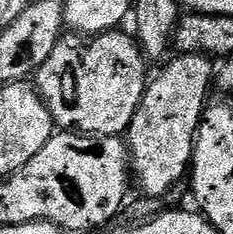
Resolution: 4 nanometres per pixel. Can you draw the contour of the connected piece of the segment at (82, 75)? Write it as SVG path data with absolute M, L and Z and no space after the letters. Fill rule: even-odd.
M119 29L106 31L90 42L74 33L68 34L60 38L45 65L35 72L34 86L55 120L56 128L81 135L122 136L126 132L147 90L149 71L147 75L148 64L138 42L123 33Z

